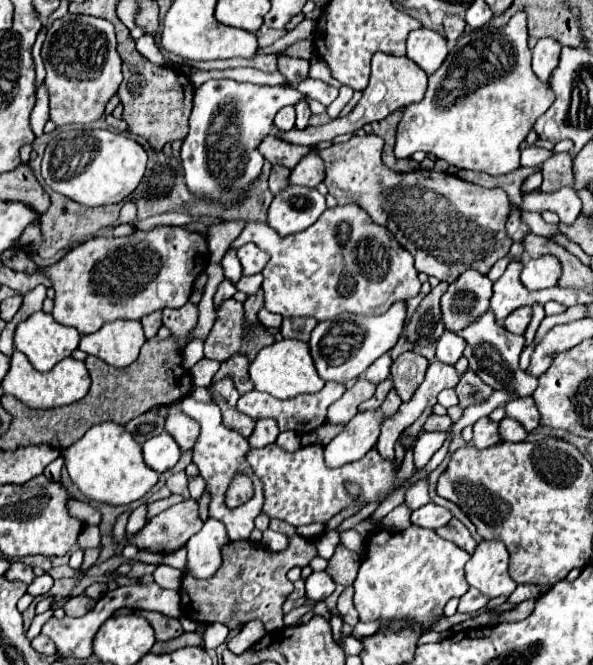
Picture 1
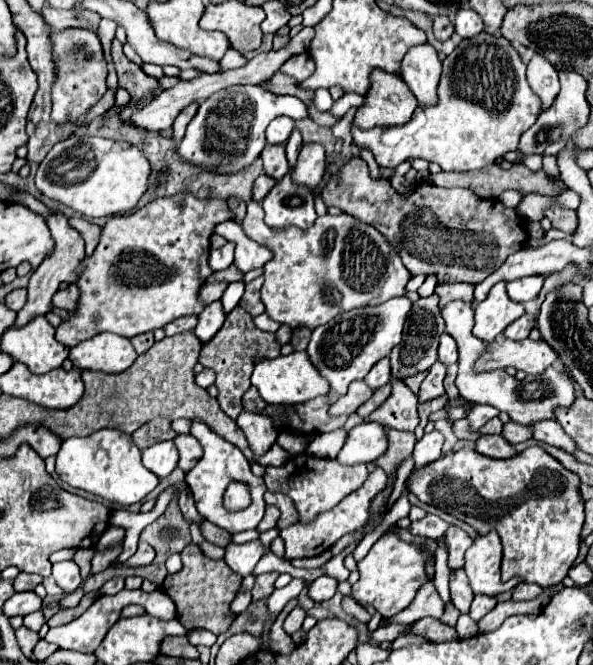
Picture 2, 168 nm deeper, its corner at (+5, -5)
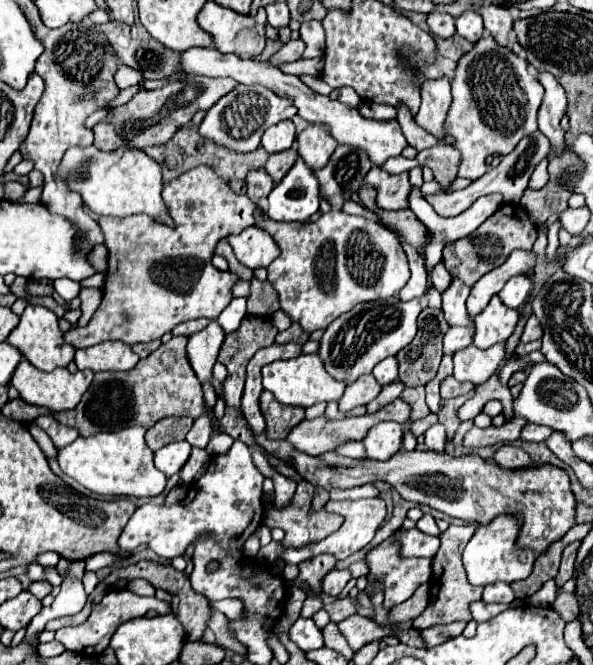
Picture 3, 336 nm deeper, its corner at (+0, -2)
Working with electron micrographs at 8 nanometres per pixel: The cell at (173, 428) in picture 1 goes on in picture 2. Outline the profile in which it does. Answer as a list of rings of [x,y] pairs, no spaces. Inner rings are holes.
[[[179,434],[173,442],[175,442],[177,450],[179,450],[179,468],[183,472],[189,472],[189,468],[193,468],[193,464],[197,464],[197,460],[203,454],[201,444],[197,444],[197,440],[191,434],[187,434],[187,436]]]

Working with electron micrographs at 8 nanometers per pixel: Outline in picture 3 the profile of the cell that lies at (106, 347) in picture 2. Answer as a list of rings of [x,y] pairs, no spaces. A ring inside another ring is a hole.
[[[102,341],[98,345],[76,351],[78,369],[96,371],[128,371],[136,367],[140,357],[124,341]]]

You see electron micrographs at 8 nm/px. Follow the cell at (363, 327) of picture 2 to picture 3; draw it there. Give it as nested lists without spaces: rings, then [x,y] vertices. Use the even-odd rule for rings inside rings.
[[[398,295],[386,299],[386,301],[370,301],[370,303],[358,303],[348,313],[340,315],[336,321],[326,327],[318,355],[326,367],[326,371],[346,385],[354,383],[360,375],[372,373],[374,365],[382,359],[396,355],[400,349],[404,349],[416,333],[416,319],[422,311],[420,301],[400,301]]]

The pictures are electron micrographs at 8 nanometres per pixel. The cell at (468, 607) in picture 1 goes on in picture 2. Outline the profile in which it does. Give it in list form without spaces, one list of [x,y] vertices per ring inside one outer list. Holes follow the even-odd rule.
[[[477,594],[477,596],[473,598],[469,616],[471,616],[473,620],[481,620],[487,612],[491,612],[491,610],[495,608],[495,604],[497,604],[497,598],[495,598],[495,596],[481,596],[481,594]]]

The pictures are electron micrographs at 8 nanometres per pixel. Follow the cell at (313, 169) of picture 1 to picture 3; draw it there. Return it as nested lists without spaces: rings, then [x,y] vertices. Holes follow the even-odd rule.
[[[310,125],[298,135],[298,153],[312,171],[322,169],[330,161],[336,145],[322,125]]]

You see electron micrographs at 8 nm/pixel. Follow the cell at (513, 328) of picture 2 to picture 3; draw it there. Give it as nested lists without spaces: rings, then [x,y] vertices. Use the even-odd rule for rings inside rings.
[[[532,315],[532,317],[526,321],[526,327],[524,327],[524,333],[522,333],[520,341],[522,341],[522,343],[528,343],[528,341],[536,341],[536,339],[540,339],[540,337],[542,337],[542,327],[538,325],[536,317]]]

